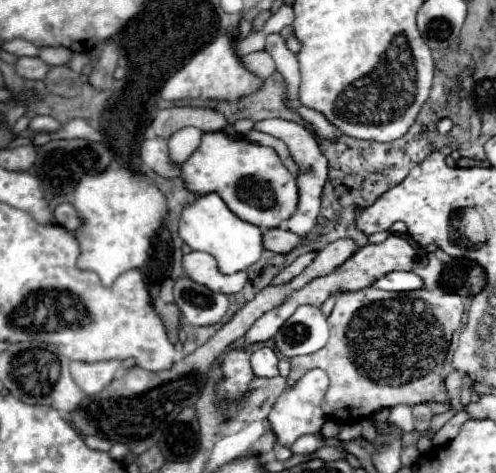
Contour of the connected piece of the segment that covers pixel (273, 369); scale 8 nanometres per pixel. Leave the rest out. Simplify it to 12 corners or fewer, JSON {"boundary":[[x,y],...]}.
{"boundary":[[255,348],[255,376],[279,376],[279,358],[271,348]]}

